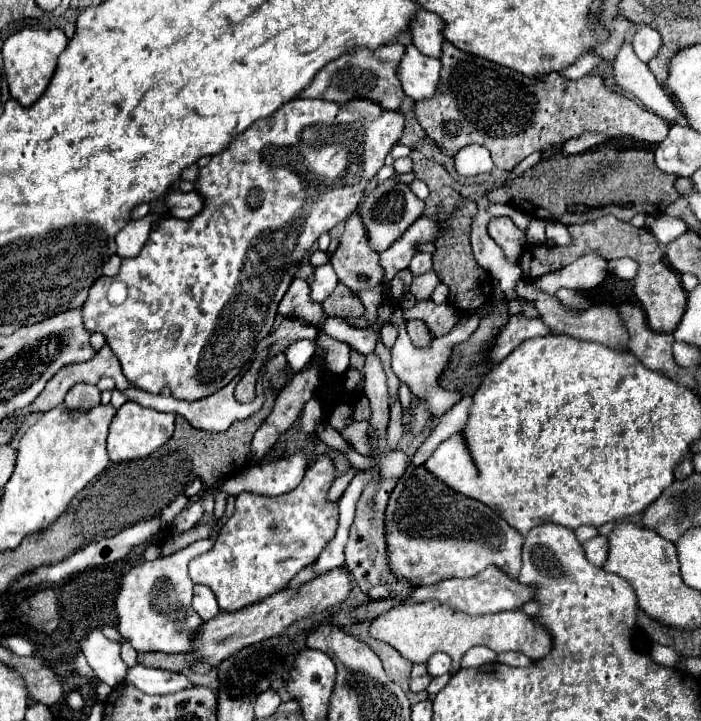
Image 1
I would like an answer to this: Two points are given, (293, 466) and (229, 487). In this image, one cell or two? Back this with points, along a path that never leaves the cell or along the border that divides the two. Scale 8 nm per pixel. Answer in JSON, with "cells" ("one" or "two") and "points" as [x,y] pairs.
{"cells":"one","points":[[275,487]]}

